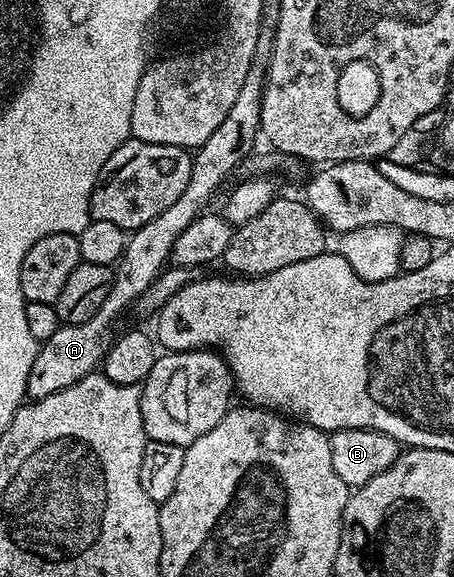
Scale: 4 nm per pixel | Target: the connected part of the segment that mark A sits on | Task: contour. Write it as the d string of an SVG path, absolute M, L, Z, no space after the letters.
M263 27L258 33L256 43L257 63L250 68L248 76L240 87L240 95L236 98L236 104L232 111L228 111L228 116L224 118L224 123L216 127L215 133L201 145L193 154L192 179L188 179L188 187L184 187L184 195L168 207L168 211L160 211L156 219L144 223L144 227L133 230L125 242L125 249L113 266L114 282L108 291L108 299L88 319L79 325L59 324L56 335L52 339L41 342L38 347L38 354L32 363L32 371L28 375L26 384L27 398L39 401L72 383L76 383L82 377L87 377L89 373L95 372L101 366L106 350L110 348L112 332L110 328L114 325L114 320L133 306L152 287L152 283L167 268L170 261L170 252L180 239L180 234L188 223L192 223L197 217L202 216L206 205L214 197L214 192L233 175L234 171L245 162L246 158L255 152L254 140L260 137L260 107L262 106L262 92L266 86L266 71L270 64L270 52L274 50L274 30L270 27Z

